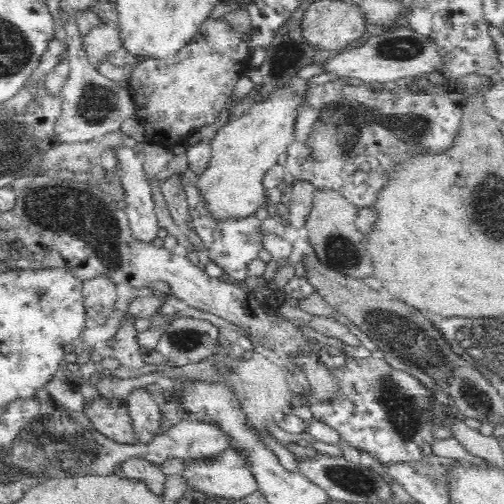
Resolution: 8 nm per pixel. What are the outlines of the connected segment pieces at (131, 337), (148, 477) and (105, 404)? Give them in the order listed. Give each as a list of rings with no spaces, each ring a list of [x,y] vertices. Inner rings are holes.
[[[126,314],[121,326],[116,332],[113,350],[110,352],[120,362],[120,366],[126,370],[132,370],[140,374],[140,370],[146,365],[141,357],[140,345],[136,341],[136,329],[134,318]]]
[[[129,458],[120,463],[114,469],[113,474],[119,477],[138,479],[146,483],[146,486],[160,496],[163,493],[166,475],[161,471],[161,467],[143,458]]]
[[[97,398],[85,404],[83,413],[90,419],[92,426],[102,435],[114,442],[122,444],[134,444],[137,442],[136,433],[134,432],[129,410],[112,406],[108,400]]]

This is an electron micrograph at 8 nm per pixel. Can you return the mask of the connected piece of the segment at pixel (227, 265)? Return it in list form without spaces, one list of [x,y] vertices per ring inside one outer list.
[[[179,173],[179,181],[187,196],[190,213],[192,213],[192,223],[194,230],[197,232],[204,248],[209,252],[210,260],[216,261],[217,264],[225,270],[236,282],[245,281],[248,277],[246,268],[250,262],[258,257],[260,250],[263,249],[262,236],[262,220],[252,216],[248,217],[228,217],[216,219],[210,209],[208,209],[208,201],[204,199],[200,187],[194,184],[190,178],[186,178],[186,174]]]

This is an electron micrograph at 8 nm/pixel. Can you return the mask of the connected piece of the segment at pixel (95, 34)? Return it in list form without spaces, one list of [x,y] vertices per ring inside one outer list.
[[[103,22],[83,36],[83,51],[95,69],[108,64],[108,56],[122,49],[122,37],[116,25],[116,22]]]

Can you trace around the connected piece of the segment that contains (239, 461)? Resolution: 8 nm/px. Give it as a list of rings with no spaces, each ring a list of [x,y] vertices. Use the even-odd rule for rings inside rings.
[[[232,447],[226,448],[219,455],[205,459],[189,460],[181,474],[190,490],[202,492],[211,496],[225,499],[243,499],[253,493],[257,488],[257,480],[248,470],[246,461]]]

